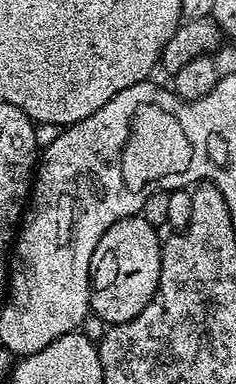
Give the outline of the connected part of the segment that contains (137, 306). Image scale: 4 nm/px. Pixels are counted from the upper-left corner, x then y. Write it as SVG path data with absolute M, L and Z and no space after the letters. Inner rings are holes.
M132 215L115 221L115 225L111 225L111 229L99 237L89 270L89 310L106 325L129 323L139 317L139 313L143 313L151 301L161 272L163 239L157 235L160 235L158 228L140 215Z

